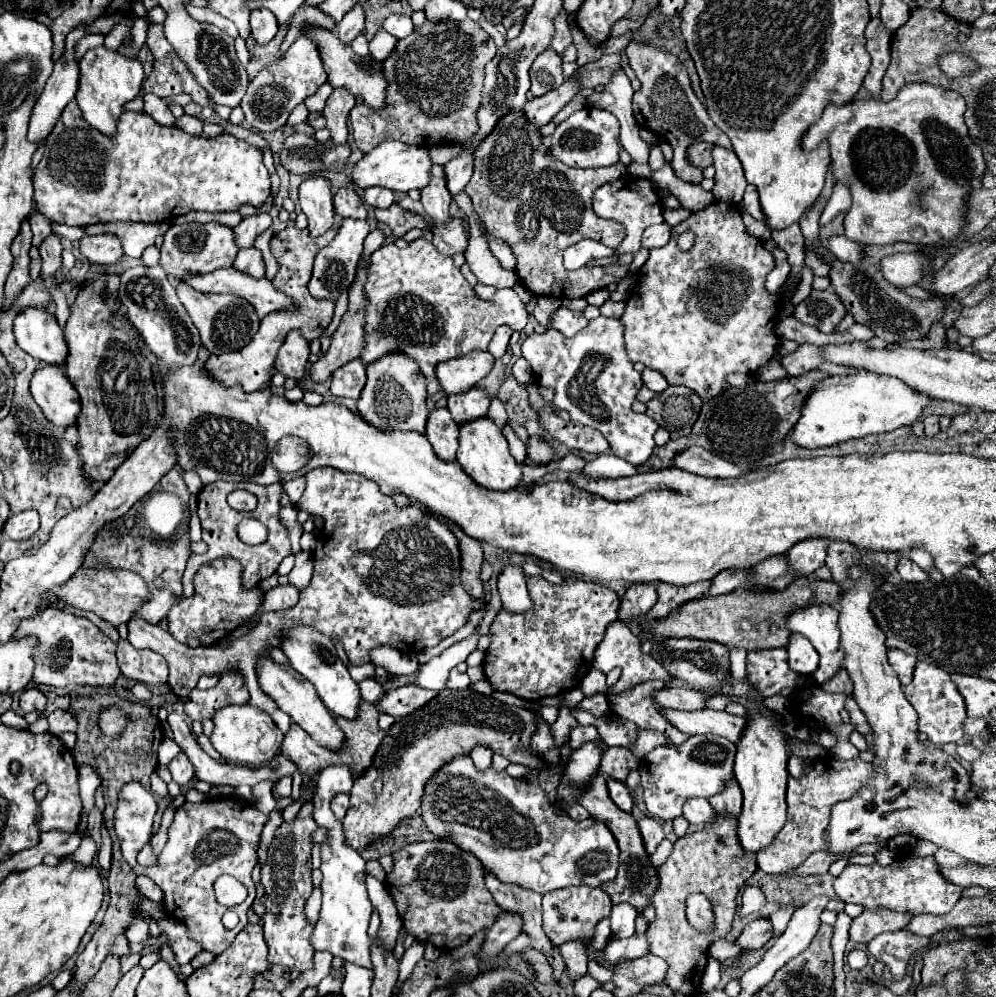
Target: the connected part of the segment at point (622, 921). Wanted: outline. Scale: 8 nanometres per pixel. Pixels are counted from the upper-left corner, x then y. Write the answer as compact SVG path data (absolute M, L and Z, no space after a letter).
M619 903L611 911L611 937L613 939L625 939L635 933L635 917L637 911L633 905Z

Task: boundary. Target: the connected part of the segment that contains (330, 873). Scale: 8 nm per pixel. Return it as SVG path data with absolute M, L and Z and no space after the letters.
M327 767L319 773L319 781L315 783L315 797L311 799L313 803L313 817L317 827L327 829L327 839L321 843L321 867L319 871L323 873L321 881L321 893L323 893L323 905L319 913L319 921L315 925L311 945L315 951L327 949L335 957L341 957L343 961L361 965L371 969L371 959L369 959L369 919L371 919L371 901L367 895L365 887L365 859L347 845L345 833L341 829L341 821L335 819L331 813L331 797L335 793L349 793L353 785L353 775L349 767Z

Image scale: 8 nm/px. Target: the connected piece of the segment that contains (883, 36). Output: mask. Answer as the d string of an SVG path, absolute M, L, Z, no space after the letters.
M871 19L867 29L865 29L865 39L867 39L867 51L871 55L871 67L869 73L865 75L863 87L871 93L871 97L879 99L881 93L881 79L889 67L891 59L891 33L885 31L883 23L879 19Z

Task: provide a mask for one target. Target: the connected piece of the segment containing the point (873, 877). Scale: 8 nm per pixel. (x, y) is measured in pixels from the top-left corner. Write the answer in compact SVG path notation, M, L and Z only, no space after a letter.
M911 853L899 855L897 861L883 867L879 863L871 865L847 865L843 873L833 881L833 889L843 903L857 903L865 909L889 909L909 913L911 917L929 913L929 915L943 915L953 909L953 905L961 899L963 887L953 885L941 877L939 865L933 855L927 857L913 857Z

